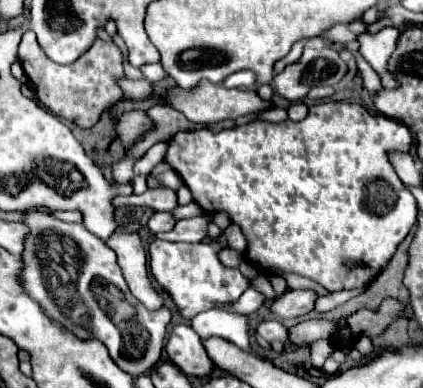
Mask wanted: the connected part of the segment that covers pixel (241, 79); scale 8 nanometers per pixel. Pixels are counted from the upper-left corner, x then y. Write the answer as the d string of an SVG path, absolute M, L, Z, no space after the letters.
M237 71L231 77L227 77L223 81L223 85L225 87L239 87L239 89L247 89L249 87L251 89L255 85L255 73L251 73L251 71Z

